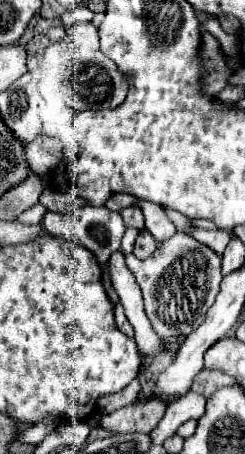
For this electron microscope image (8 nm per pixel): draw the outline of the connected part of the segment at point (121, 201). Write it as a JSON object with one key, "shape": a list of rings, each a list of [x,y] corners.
{"shape":[[[115,192],[115,194],[111,194],[109,196],[109,200],[105,202],[105,206],[109,208],[109,210],[123,210],[123,208],[127,208],[127,206],[133,206],[135,204],[135,198],[131,196],[131,194],[125,194],[125,192]]]}

